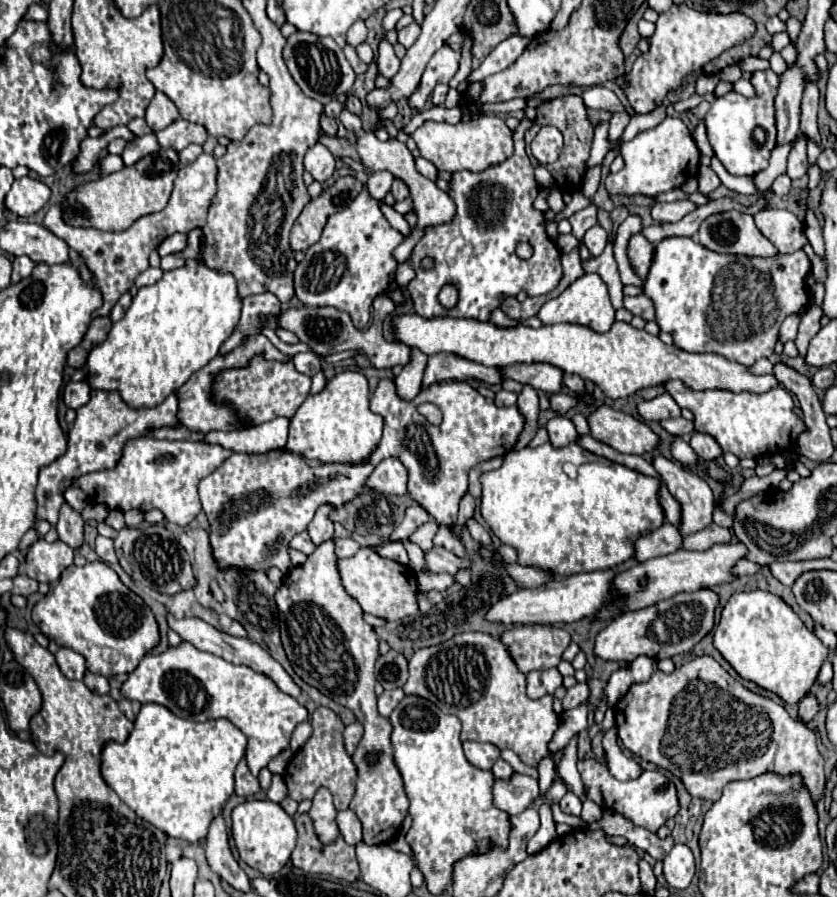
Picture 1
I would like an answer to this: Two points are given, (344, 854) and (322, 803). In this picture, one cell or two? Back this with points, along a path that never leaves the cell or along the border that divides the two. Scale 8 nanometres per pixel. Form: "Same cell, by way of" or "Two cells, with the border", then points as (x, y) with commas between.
Two cells, with the border (309, 814), (312, 818), (316, 835), (323, 844), (334, 843), (334, 841), (338, 840), (341, 836)

